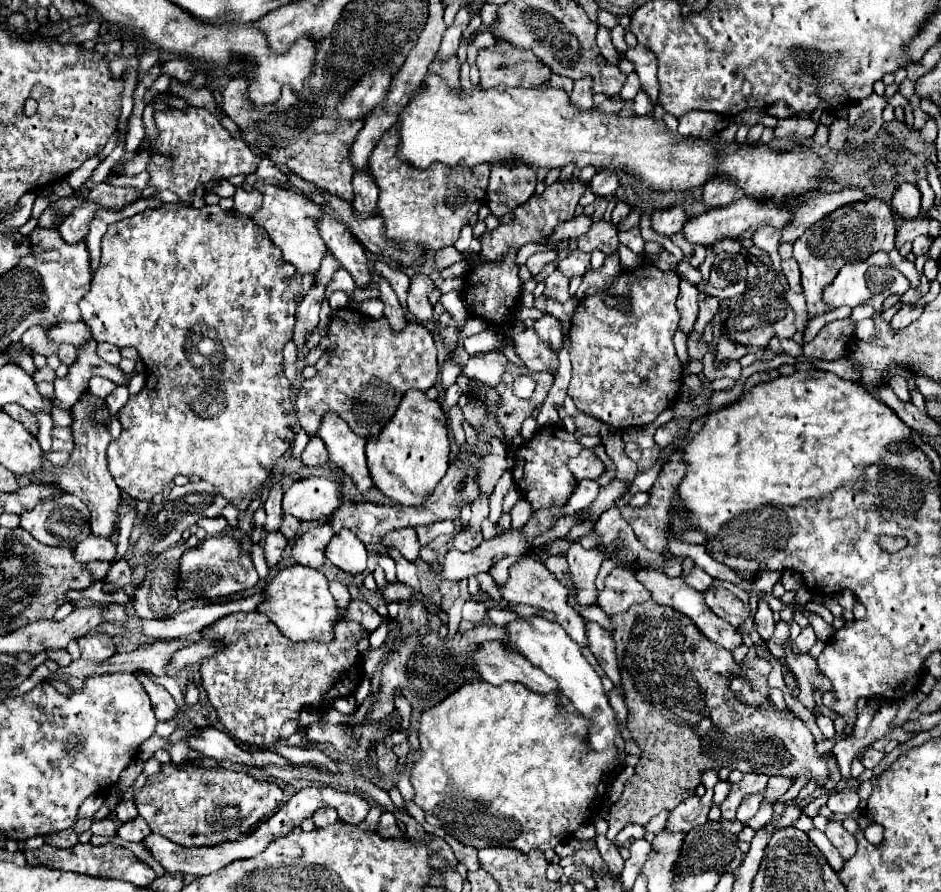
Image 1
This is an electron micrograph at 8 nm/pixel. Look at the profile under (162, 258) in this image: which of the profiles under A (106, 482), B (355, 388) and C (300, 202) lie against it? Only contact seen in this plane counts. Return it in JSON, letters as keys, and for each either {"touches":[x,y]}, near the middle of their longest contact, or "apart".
{"A":{"touches":[108,467]},"B":{"touches":[294,406]},"C":{"touches":[275,245]}}

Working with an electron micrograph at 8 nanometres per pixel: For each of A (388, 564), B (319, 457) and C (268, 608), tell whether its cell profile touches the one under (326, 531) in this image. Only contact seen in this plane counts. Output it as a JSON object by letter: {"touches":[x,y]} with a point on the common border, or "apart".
{"A":"apart","B":"apart","C":{"touches":[308,566]}}

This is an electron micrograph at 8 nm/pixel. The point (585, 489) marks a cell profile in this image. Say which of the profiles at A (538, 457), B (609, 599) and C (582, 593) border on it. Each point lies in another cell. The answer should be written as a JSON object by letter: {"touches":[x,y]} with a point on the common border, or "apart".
{"A":{"touches":[571,495]},"B":"apart","C":"apart"}

